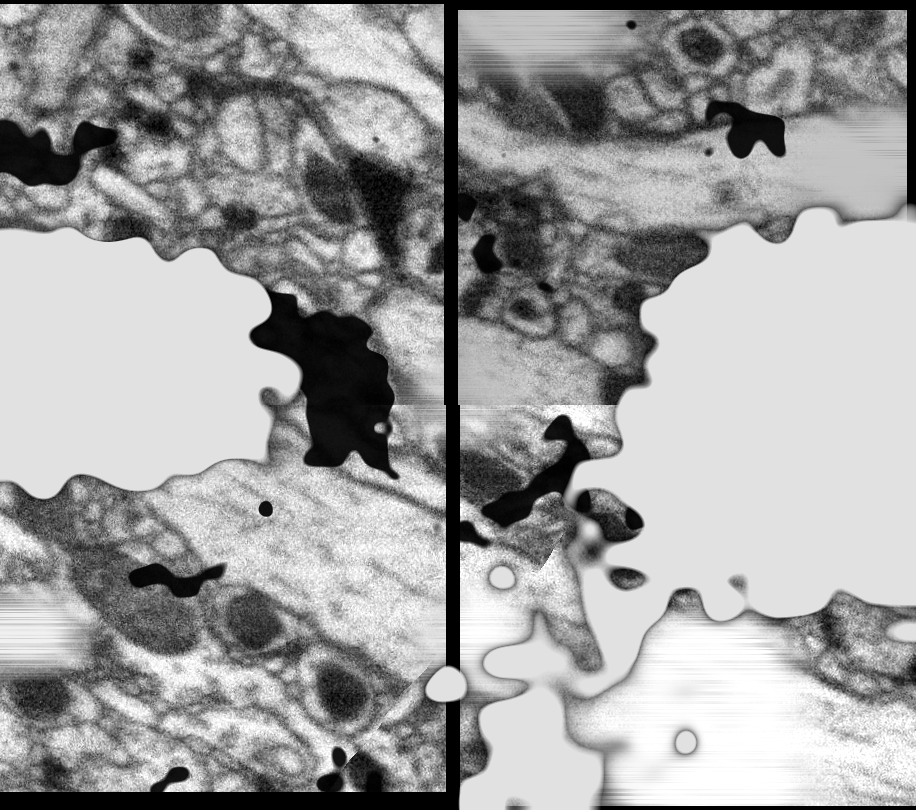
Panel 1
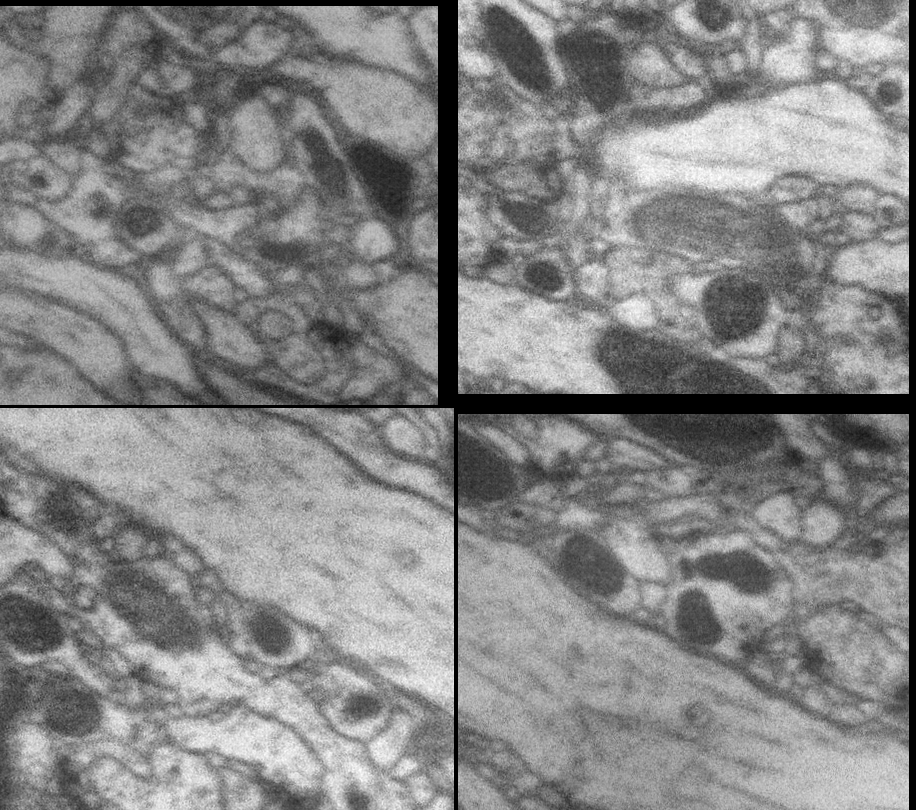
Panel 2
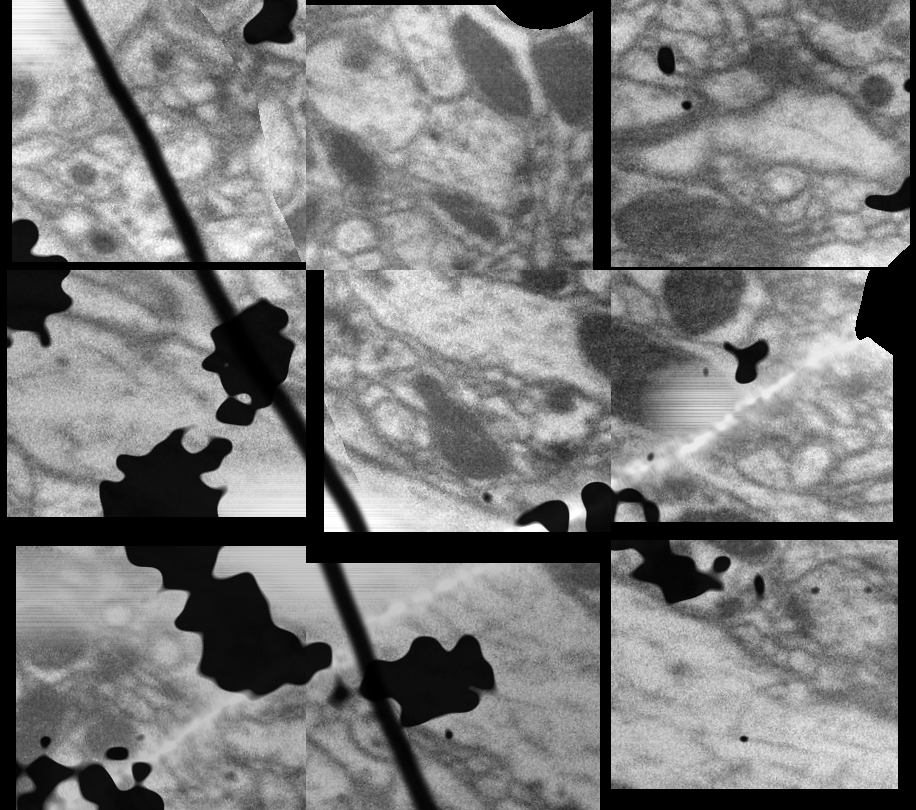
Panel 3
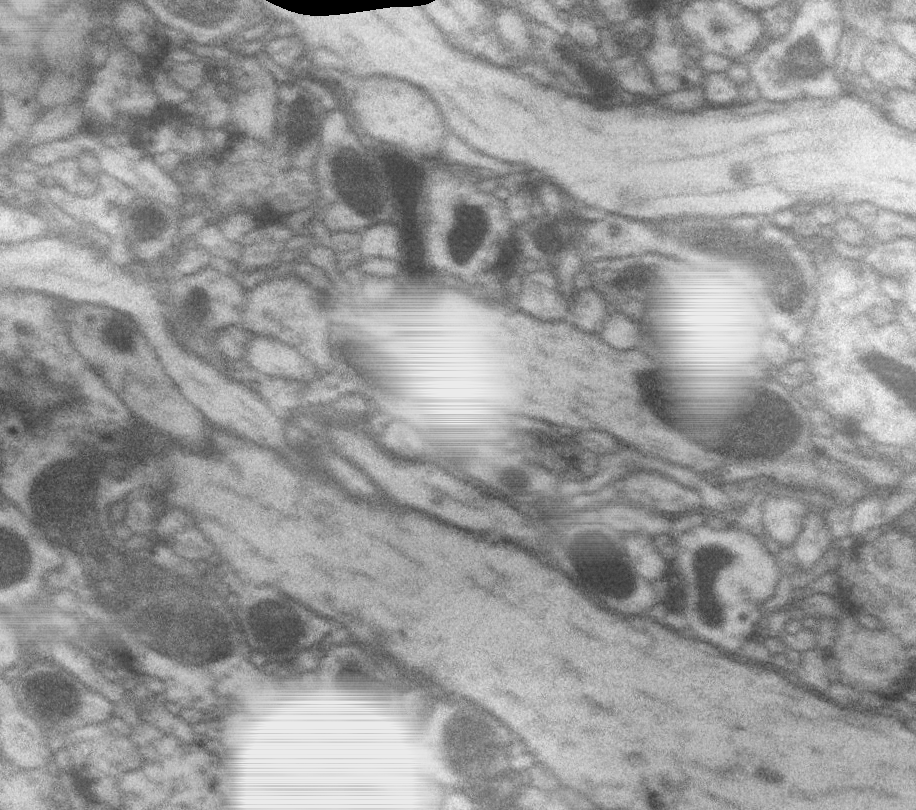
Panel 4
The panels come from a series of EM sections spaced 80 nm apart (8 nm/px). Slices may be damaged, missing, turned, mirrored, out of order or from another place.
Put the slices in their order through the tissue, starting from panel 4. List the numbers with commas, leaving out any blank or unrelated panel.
4, 1, 2, 3

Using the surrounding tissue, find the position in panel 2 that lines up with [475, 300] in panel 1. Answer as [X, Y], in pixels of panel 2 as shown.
[487, 267]

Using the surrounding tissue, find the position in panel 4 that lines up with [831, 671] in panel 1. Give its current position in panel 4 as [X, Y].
[818, 686]

